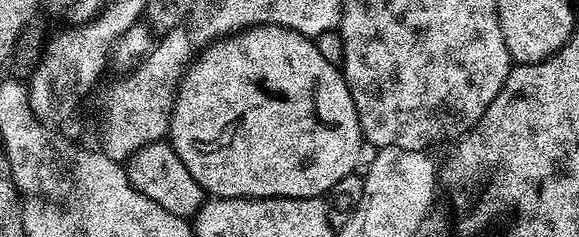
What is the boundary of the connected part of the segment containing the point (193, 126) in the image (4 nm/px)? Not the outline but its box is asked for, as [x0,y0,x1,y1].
[167,24,363,198]

